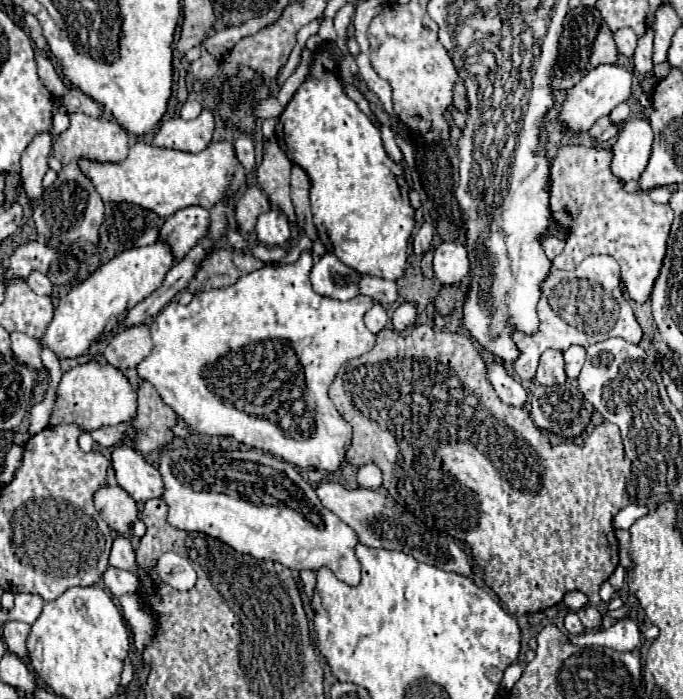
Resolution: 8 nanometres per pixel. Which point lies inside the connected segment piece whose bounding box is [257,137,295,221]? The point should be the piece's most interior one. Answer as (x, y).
(273, 174)

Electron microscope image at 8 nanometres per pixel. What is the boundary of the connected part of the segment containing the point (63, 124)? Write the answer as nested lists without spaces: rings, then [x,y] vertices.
[[[59,109],[55,115],[53,115],[53,135],[59,135],[59,133],[63,133],[65,129],[69,127],[69,115],[63,111],[63,109]]]

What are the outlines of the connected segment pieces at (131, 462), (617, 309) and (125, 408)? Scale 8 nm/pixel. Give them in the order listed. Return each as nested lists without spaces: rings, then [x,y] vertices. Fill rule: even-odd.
[[[119,443],[111,453],[111,465],[115,469],[117,483],[129,491],[135,501],[147,501],[161,497],[161,475],[157,467],[145,461],[145,457],[129,443]]]
[[[591,255],[585,257],[583,263],[575,271],[559,271],[553,267],[539,301],[539,333],[533,337],[513,335],[521,357],[515,361],[515,371],[521,379],[533,379],[537,371],[537,363],[543,351],[559,349],[565,351],[569,345],[589,347],[597,341],[605,341],[609,337],[621,337],[629,343],[641,341],[641,327],[633,315],[629,301],[625,299],[619,265],[609,255]]]
[[[89,361],[67,371],[57,387],[57,401],[49,425],[79,423],[83,429],[93,431],[103,425],[119,425],[137,417],[137,391],[125,373],[111,365]]]

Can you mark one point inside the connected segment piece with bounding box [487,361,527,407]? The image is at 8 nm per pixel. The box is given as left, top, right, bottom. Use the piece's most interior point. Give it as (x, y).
(509, 390)

